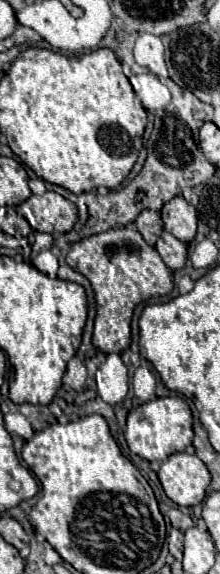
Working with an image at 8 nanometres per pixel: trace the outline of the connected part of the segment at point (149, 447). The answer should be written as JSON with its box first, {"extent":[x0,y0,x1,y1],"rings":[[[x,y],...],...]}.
{"extent":[125,396,193,462],"rings":[[[167,396],[167,398],[149,400],[149,402],[137,406],[127,416],[125,440],[127,440],[129,450],[145,460],[161,462],[175,452],[185,452],[193,440],[189,404],[181,396]]]}

